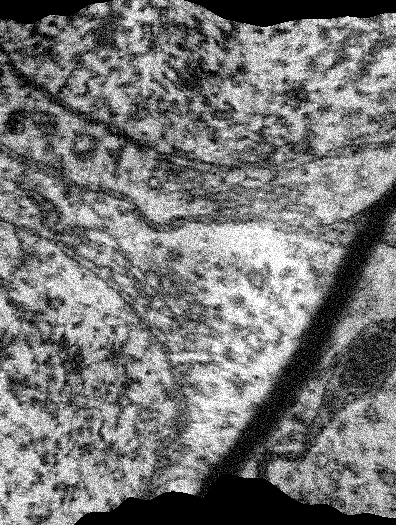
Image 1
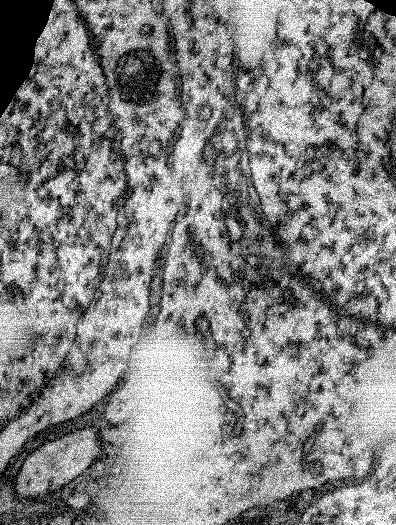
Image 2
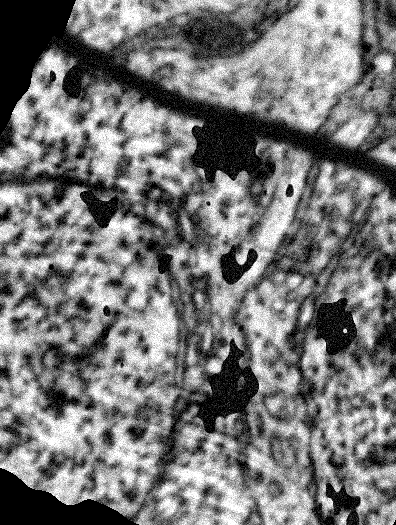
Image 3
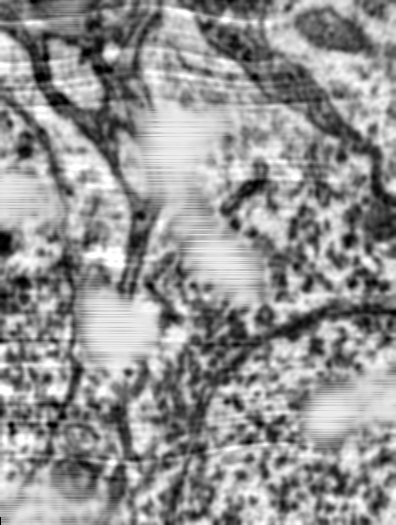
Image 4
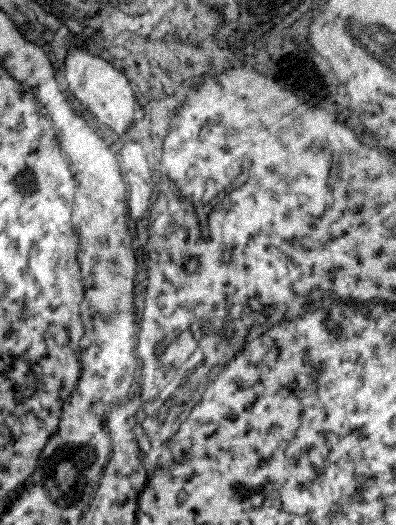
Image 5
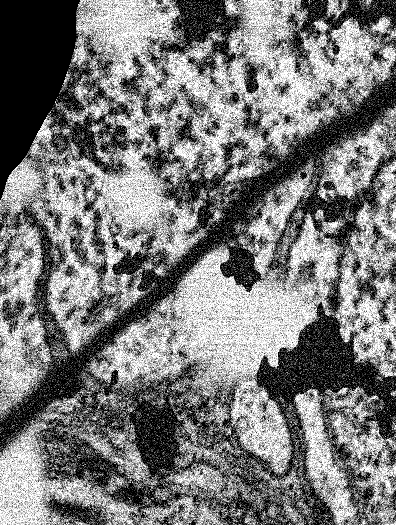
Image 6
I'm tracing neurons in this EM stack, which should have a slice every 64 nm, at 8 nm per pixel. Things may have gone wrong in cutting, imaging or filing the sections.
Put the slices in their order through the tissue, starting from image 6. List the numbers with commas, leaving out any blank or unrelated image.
6, 5, 2, 4, 3, 1

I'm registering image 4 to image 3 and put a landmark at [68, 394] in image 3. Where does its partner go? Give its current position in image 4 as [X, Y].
[277, 483]

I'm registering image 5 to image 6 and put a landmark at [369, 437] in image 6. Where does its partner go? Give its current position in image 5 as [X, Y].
[3, 118]

